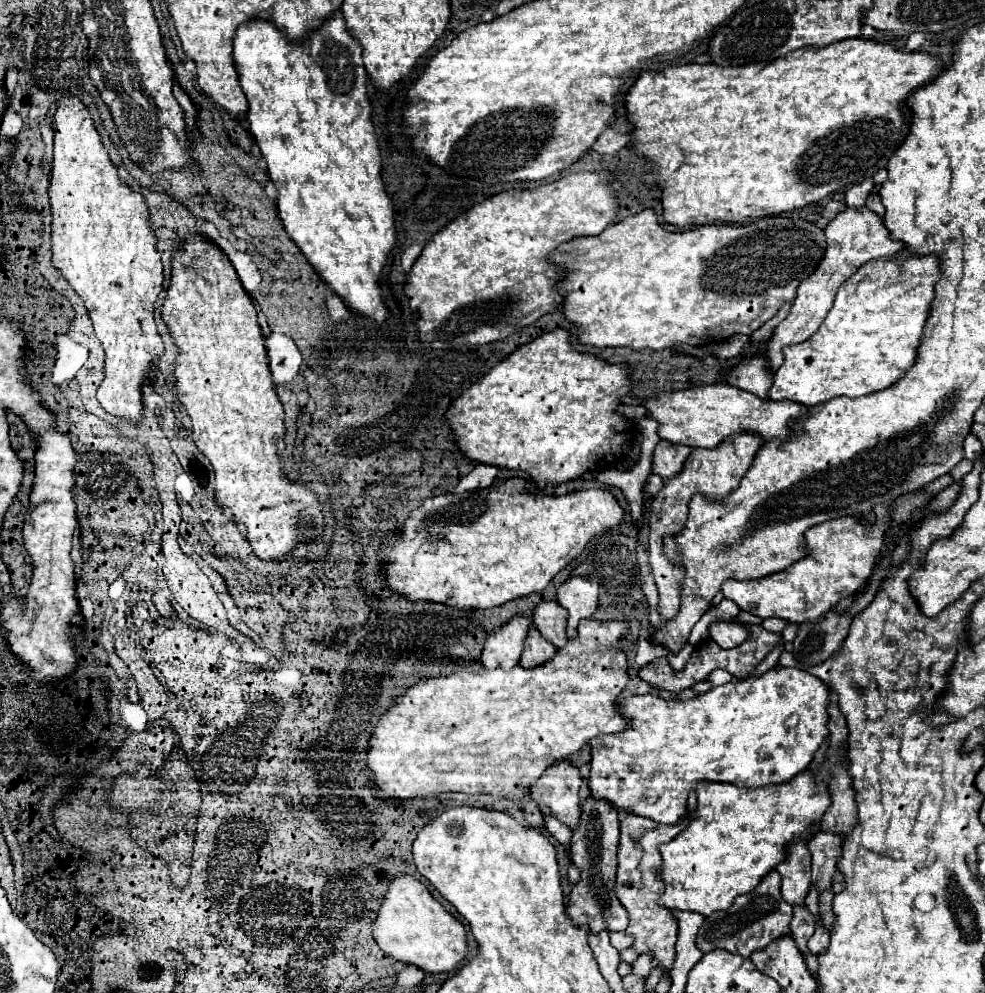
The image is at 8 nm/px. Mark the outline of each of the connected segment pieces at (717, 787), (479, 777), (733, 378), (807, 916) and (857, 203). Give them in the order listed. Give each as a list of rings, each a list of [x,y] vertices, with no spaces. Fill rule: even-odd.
[[[830,690],[828,698],[828,730],[830,730],[830,750],[826,754],[826,762],[820,768],[818,776],[812,776],[810,770],[798,774],[794,782],[788,784],[772,784],[766,788],[738,788],[722,782],[704,782],[696,788],[698,806],[688,822],[688,826],[670,842],[658,846],[662,854],[662,866],[658,874],[664,882],[664,894],[658,898],[658,904],[668,910],[690,910],[702,916],[710,916],[716,910],[726,910],[732,906],[734,898],[740,894],[748,894],[758,886],[758,882],[774,870],[786,858],[786,846],[792,838],[808,838],[808,834],[816,834],[820,830],[820,820],[824,810],[830,806],[826,778],[830,776],[830,764],[838,760],[840,744],[846,742],[848,728],[844,714],[838,708],[838,694]]]
[[[582,620],[578,626],[578,636],[574,640],[568,640],[564,648],[558,648],[554,658],[550,662],[544,662],[542,666],[536,666],[534,670],[526,670],[520,664],[514,666],[512,670],[482,670],[482,672],[472,672],[472,670],[460,670],[448,676],[436,676],[436,678],[422,678],[418,684],[408,688],[404,694],[394,698],[394,704],[382,718],[378,720],[378,728],[372,730],[372,736],[368,740],[368,758],[366,766],[374,774],[374,784],[384,792],[384,798],[390,800],[412,800],[412,798],[428,798],[432,794],[440,792],[464,792],[468,796],[478,796],[478,794],[504,794],[512,790],[512,786],[520,786],[528,790],[536,778],[556,760],[562,760],[574,752],[578,752],[582,746],[588,744],[590,738],[596,734],[614,734],[626,730],[628,722],[626,718],[620,718],[618,706],[616,706],[616,696],[624,690],[628,682],[628,672],[626,672],[626,654],[620,650],[620,640],[626,634],[628,624],[626,622],[598,622],[598,620]]]
[[[754,356],[742,360],[726,376],[726,384],[742,388],[750,394],[756,394],[762,400],[768,400],[768,388],[772,386],[772,372],[768,370],[764,356]]]
[[[794,906],[794,918],[790,922],[790,936],[794,938],[802,954],[808,954],[806,942],[810,940],[814,930],[816,930],[816,918],[810,914],[810,910],[804,906]]]
[[[868,177],[863,182],[854,185],[845,193],[846,205],[854,208],[865,206],[866,198],[873,187],[874,182],[871,177]]]

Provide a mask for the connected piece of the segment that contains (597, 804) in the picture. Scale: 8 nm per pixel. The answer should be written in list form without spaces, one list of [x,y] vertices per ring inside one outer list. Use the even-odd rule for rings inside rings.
[[[588,798],[582,810],[582,818],[578,830],[572,832],[570,842],[570,856],[572,862],[580,868],[582,876],[578,884],[570,892],[570,902],[566,912],[576,912],[576,924],[586,924],[590,932],[600,930],[626,930],[628,914],[626,908],[618,902],[614,894],[614,880],[616,880],[616,852],[618,852],[618,812],[610,808],[608,802]]]

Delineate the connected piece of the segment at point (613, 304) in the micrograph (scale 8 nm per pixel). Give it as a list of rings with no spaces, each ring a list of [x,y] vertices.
[[[642,210],[636,216],[628,216],[622,222],[610,224],[606,226],[606,230],[598,236],[584,236],[584,238],[574,238],[562,246],[558,246],[558,250],[554,250],[554,254],[550,256],[550,262],[554,262],[556,266],[564,268],[566,276],[558,280],[556,290],[560,290],[560,294],[564,296],[562,302],[562,312],[566,316],[568,322],[572,322],[578,328],[578,342],[584,346],[594,346],[594,348],[604,348],[604,346],[624,346],[624,348],[632,348],[632,350],[642,350],[642,348],[650,348],[650,350],[664,350],[668,346],[674,344],[692,344],[692,346],[700,346],[706,342],[716,342],[716,340],[724,340],[730,338],[734,334],[746,334],[750,336],[754,330],[758,330],[766,320],[770,320],[784,302],[792,302],[796,298],[796,288],[798,284],[808,278],[818,260],[822,258],[826,250],[826,240],[824,240],[824,230],[820,226],[816,226],[814,222],[808,220],[800,220],[800,218],[784,218],[784,216],[770,216],[770,218],[762,218],[758,222],[752,224],[744,224],[744,226],[716,226],[716,224],[704,224],[698,226],[694,230],[686,230],[686,232],[668,232],[658,224],[656,212],[654,210]]]

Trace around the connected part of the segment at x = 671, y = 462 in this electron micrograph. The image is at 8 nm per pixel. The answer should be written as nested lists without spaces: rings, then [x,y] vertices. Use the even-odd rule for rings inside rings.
[[[660,440],[652,456],[652,474],[658,474],[662,478],[674,478],[674,474],[682,470],[690,452],[692,448],[688,446],[678,446],[678,444]]]

